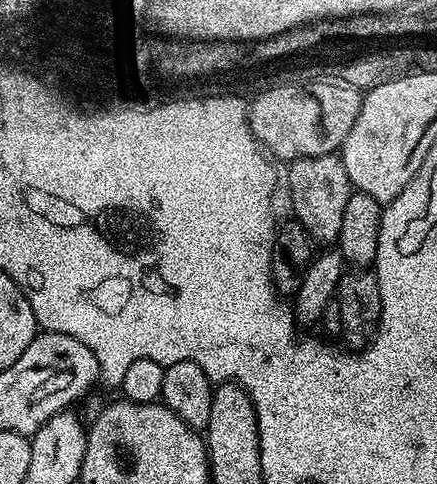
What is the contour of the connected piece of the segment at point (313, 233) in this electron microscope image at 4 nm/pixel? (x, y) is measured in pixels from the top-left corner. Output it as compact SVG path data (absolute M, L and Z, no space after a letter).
M323 154L313 158L298 158L287 170L288 198L296 213L293 214L295 221L300 223L313 243L335 243L342 232L342 211L346 208L346 200L354 192L339 157L336 154Z

